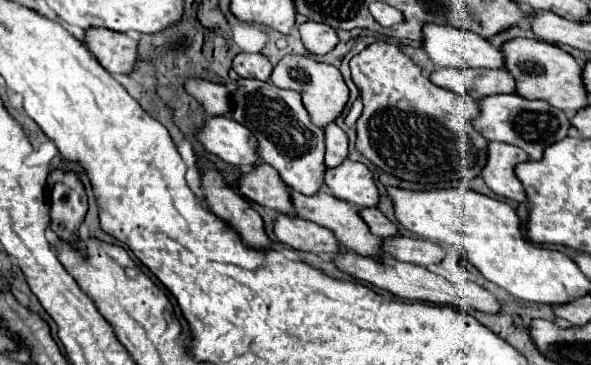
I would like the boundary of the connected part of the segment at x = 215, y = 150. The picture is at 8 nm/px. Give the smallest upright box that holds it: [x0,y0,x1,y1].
[198,116,260,166]

